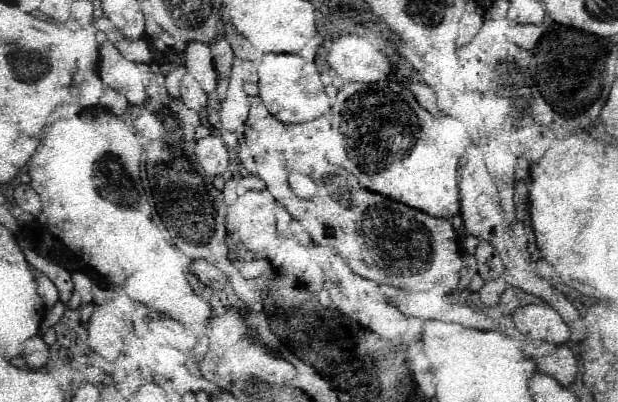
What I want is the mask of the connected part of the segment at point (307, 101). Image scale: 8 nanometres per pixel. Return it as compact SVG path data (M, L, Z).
M265 53L257 55L253 67L259 75L259 99L265 103L269 113L281 123L307 123L317 117L323 117L329 109L319 73L313 63L307 63L295 55L285 53Z

